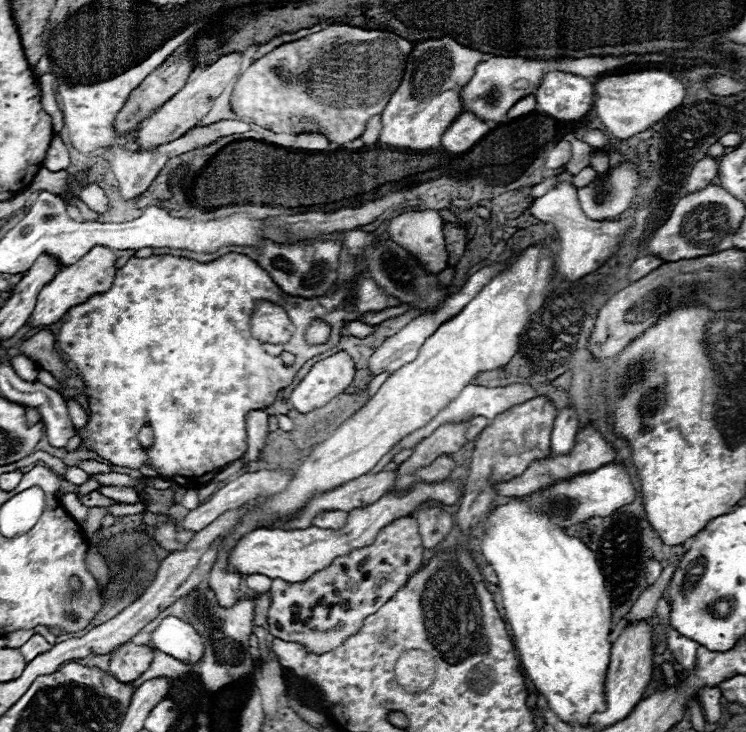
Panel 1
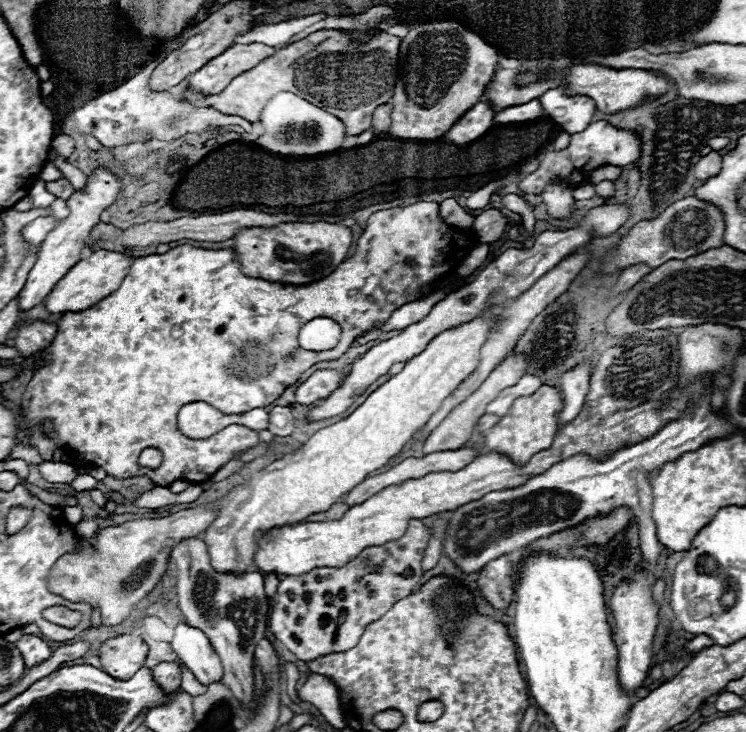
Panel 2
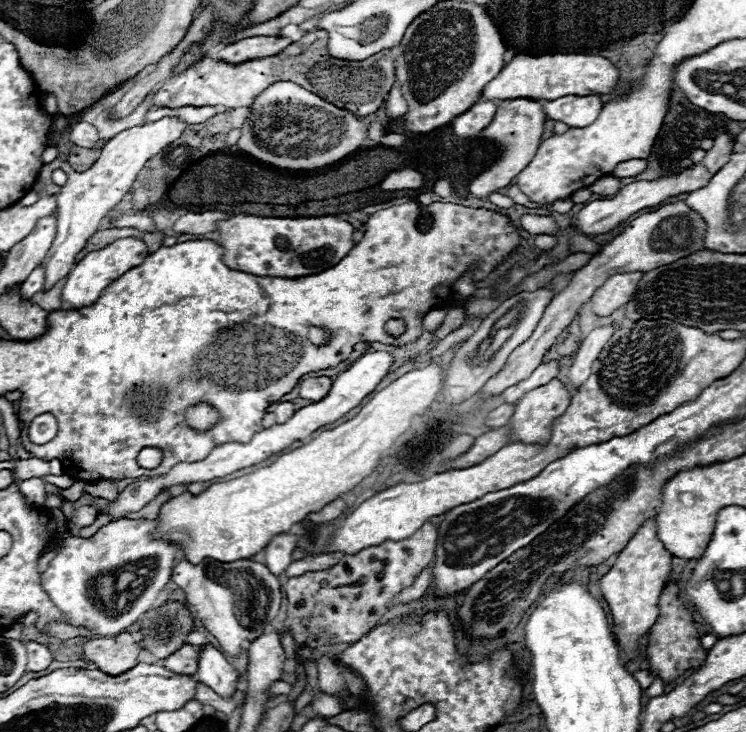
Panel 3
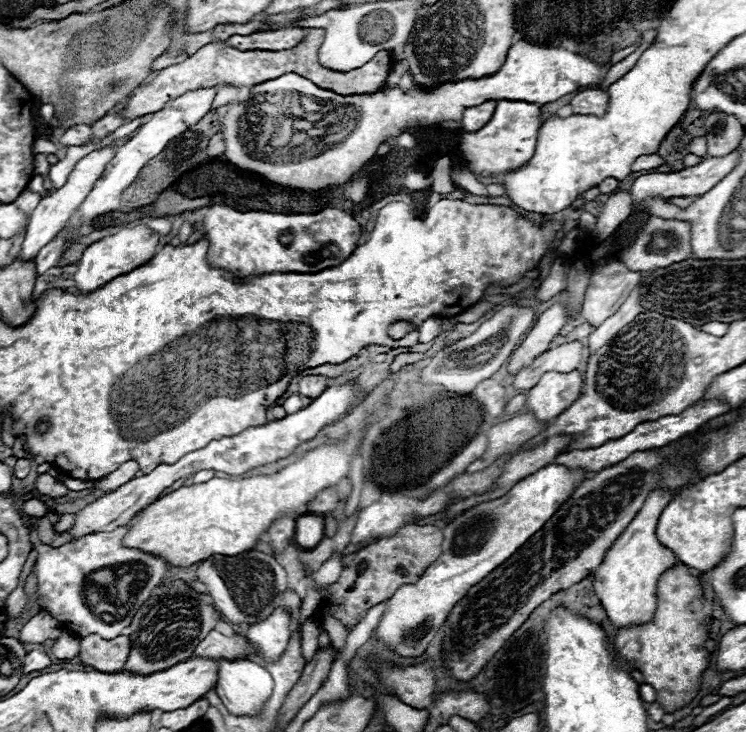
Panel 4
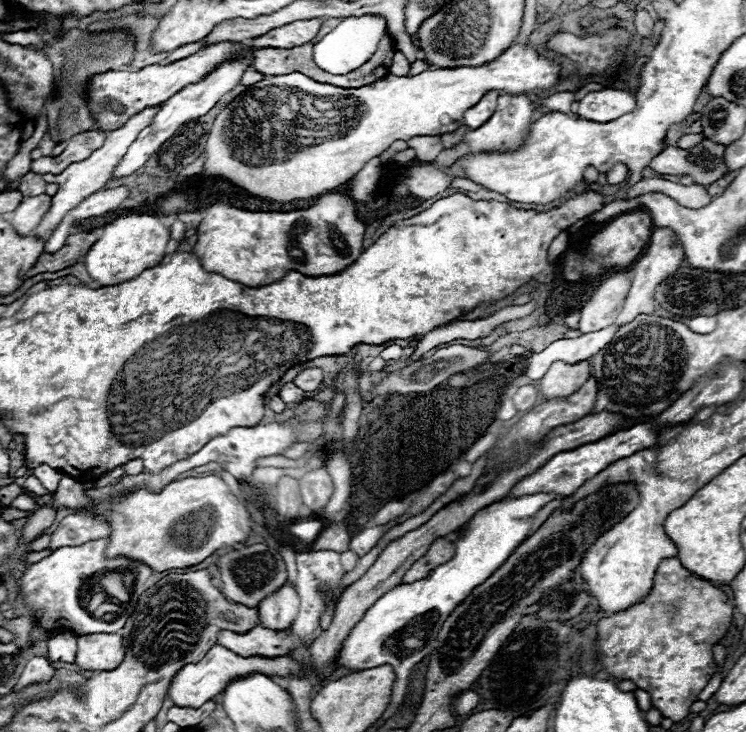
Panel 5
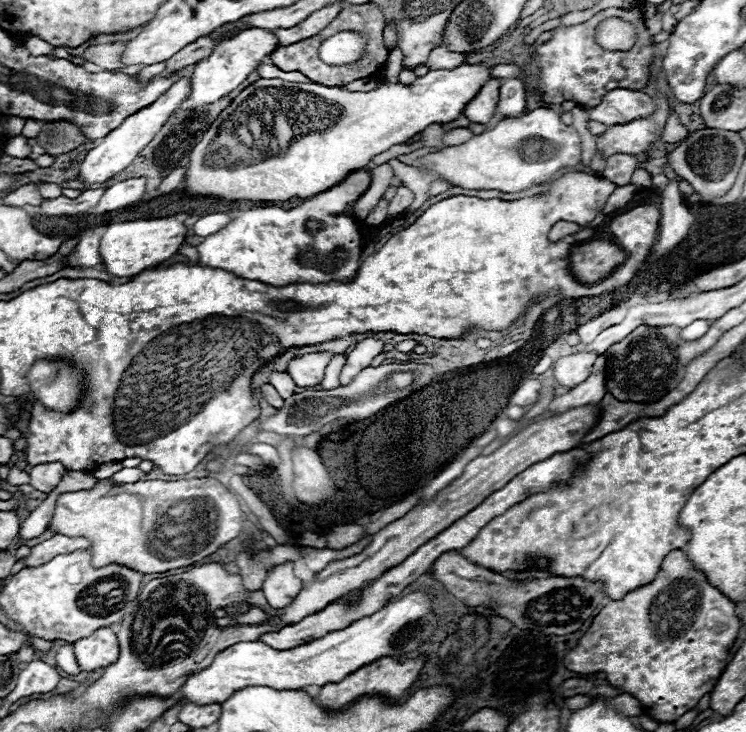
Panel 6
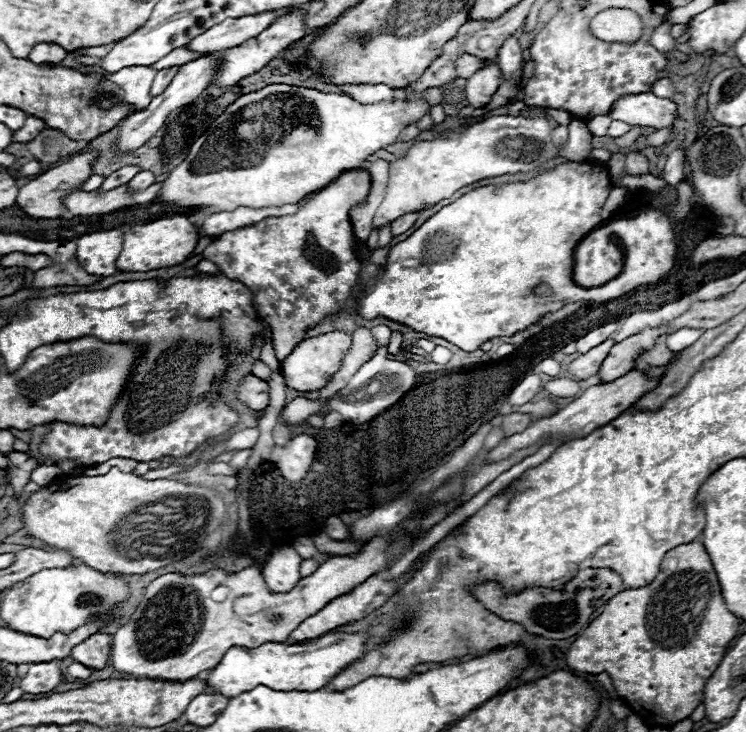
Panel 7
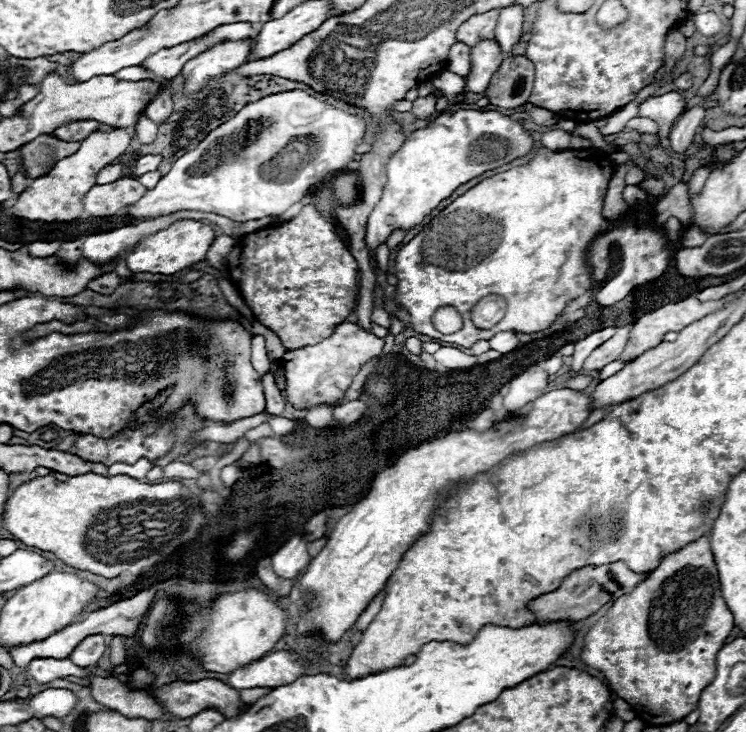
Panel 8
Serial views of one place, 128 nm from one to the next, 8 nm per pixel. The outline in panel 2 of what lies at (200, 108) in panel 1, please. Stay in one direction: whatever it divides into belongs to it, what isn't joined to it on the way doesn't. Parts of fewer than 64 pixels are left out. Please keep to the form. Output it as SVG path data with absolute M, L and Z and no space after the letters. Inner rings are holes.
M234 44L220 56L212 58L198 72L190 74L186 80L188 90L196 90L198 94L220 94L224 86L238 74L250 70L264 58L272 56L276 50L266 44Z

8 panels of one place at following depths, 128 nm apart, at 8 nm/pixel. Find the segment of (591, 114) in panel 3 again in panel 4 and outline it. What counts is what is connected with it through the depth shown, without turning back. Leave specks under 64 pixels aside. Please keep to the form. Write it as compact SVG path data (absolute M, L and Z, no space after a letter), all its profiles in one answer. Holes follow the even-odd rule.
M594 88L578 92L570 100L574 116L578 116L578 114L596 114L596 116L602 116L606 112L606 104L608 104L608 92L606 90L594 90Z

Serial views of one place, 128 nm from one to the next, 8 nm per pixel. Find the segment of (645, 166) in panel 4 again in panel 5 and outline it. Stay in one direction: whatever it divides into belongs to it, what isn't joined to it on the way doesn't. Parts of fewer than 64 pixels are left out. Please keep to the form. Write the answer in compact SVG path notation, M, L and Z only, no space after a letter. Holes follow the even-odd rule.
M702 140L692 150L682 148L664 148L658 156L650 160L650 168L658 174L690 174L696 184L708 186L722 176L722 156L724 146Z

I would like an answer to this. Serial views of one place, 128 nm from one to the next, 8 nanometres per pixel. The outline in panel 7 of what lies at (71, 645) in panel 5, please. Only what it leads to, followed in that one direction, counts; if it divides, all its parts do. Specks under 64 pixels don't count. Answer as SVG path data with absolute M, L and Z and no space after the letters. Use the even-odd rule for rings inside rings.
M74 660L66 666L66 672L68 672L70 676L74 676L74 678L80 678L80 680L84 680L84 678L88 678L88 676L92 674L90 668L86 668L86 666L82 666L82 664L74 662Z

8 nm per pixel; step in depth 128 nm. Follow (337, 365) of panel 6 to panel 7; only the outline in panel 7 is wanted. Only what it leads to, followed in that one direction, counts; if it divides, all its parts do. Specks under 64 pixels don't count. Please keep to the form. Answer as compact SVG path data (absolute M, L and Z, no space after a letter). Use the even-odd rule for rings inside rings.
M356 328L354 334L352 334L352 346L350 350L344 354L344 360L342 360L342 366L340 370L330 378L330 382L320 390L320 396L322 398L330 398L332 394L336 394L338 390L342 390L348 380L352 378L352 374L366 362L370 360L374 354L372 354L372 348L374 348L374 338L370 334L368 328Z

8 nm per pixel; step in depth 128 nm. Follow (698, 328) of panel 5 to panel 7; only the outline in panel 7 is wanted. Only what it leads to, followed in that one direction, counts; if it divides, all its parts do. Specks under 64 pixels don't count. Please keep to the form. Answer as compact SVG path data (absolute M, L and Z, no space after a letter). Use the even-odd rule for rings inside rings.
M692 328L676 330L676 332L672 332L672 334L668 336L666 344L668 344L668 348L670 348L670 350L678 352L678 350L688 348L690 344L694 344L694 342L696 342L696 340L698 340L702 334L704 334L704 330L692 330Z

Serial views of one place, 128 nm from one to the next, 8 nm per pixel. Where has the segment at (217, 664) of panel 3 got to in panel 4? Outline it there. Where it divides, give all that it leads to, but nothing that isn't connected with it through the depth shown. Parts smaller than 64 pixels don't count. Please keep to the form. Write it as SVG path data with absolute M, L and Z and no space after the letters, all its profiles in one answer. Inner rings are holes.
M218 660L218 682L214 686L228 712L256 714L272 694L272 676L250 660Z

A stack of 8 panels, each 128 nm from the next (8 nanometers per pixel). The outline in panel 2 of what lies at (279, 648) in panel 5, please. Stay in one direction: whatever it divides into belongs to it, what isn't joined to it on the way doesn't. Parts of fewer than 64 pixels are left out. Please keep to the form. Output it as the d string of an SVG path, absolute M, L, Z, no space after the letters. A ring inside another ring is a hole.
M162 662L162 664L154 666L152 678L166 694L180 688L180 668L176 662Z

